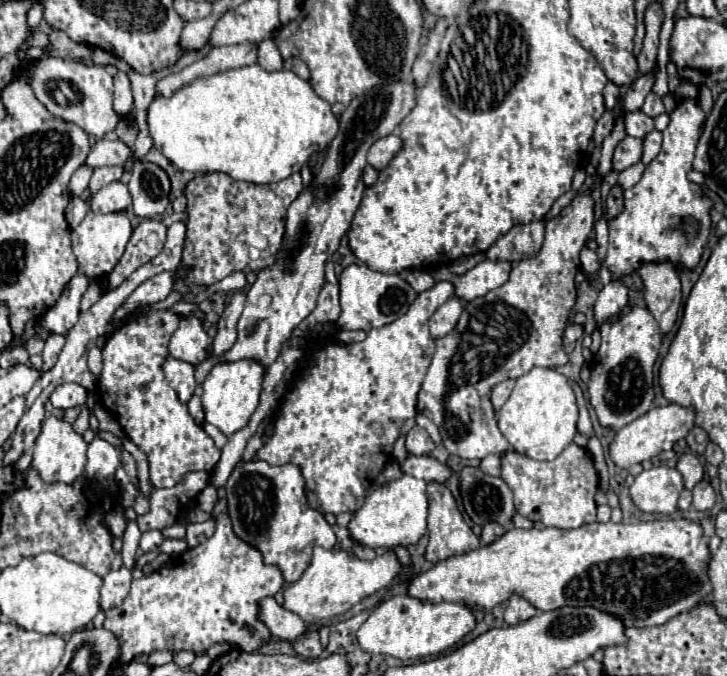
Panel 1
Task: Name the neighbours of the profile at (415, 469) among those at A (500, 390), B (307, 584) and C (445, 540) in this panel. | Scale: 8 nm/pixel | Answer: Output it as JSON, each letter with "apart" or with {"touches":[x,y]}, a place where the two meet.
{"A":"apart","B":"apart","C":{"touches":[436,481]}}

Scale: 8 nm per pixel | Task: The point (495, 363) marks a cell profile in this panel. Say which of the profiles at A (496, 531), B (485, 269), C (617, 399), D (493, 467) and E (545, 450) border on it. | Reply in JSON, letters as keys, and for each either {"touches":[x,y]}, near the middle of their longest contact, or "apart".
{"A":"apart","B":{"touches":[494,288]},"C":"apart","D":{"touches":[491,454]},"E":{"touches":[536,366]}}

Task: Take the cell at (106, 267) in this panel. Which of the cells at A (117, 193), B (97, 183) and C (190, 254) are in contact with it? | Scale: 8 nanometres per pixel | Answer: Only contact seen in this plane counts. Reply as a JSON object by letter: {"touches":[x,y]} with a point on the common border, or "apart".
{"A":{"touches":[108,212]},"B":"apart","C":"apart"}

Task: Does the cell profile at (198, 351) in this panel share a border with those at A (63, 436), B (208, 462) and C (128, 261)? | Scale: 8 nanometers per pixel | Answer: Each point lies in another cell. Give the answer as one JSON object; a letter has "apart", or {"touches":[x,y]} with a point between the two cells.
{"A":"apart","B":{"touches":[172,334]},"C":"apart"}

